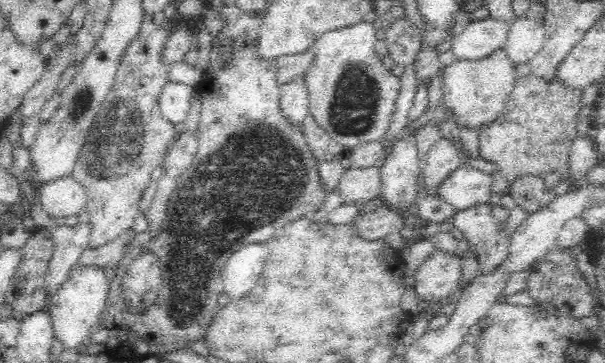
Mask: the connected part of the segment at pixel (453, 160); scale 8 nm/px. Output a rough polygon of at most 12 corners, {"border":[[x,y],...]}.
{"border":[[440,139],[419,174],[426,196],[462,166],[452,141]]}

